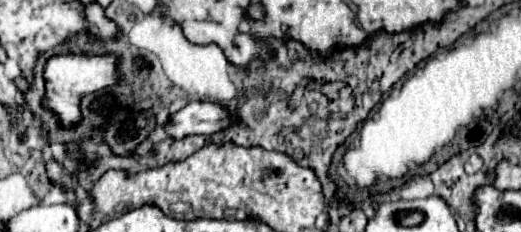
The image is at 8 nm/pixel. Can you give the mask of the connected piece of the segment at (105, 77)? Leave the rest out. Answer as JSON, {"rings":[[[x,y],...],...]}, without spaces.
{"rings":[[[66,55],[66,57],[52,57],[46,63],[44,77],[46,77],[44,105],[60,117],[64,127],[70,127],[80,121],[80,99],[86,93],[94,93],[112,85],[118,77],[118,71],[114,67],[114,57],[110,55],[96,55],[96,57]]]}

